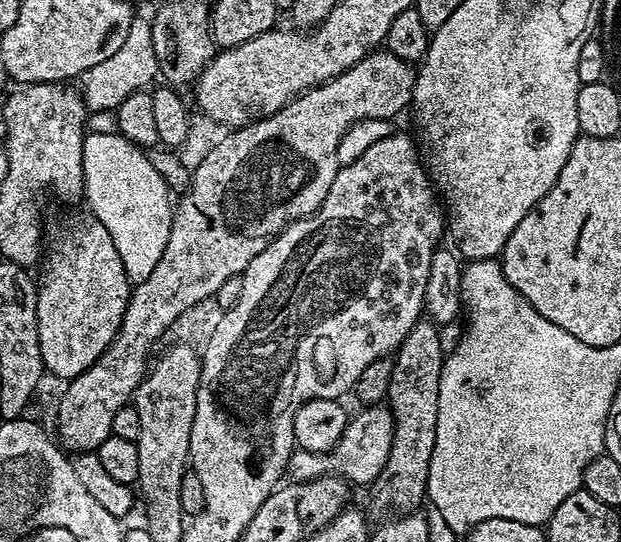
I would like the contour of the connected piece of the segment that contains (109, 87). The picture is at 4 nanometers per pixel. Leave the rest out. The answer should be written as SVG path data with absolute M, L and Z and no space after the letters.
M134 16L129 25L128 36L124 44L106 61L101 61L92 69L77 77L80 98L88 112L118 110L121 101L135 91L144 90L159 75L159 62L153 48L152 27L150 20Z

